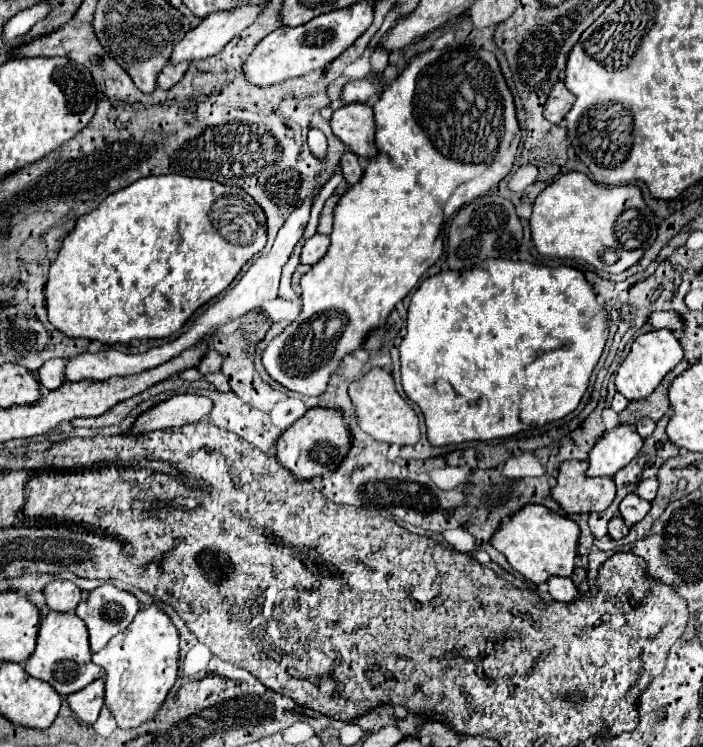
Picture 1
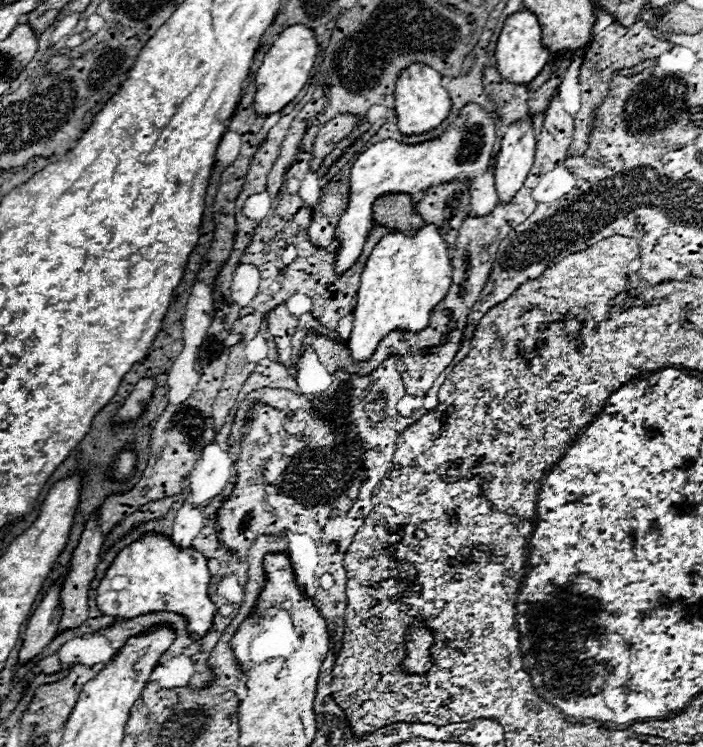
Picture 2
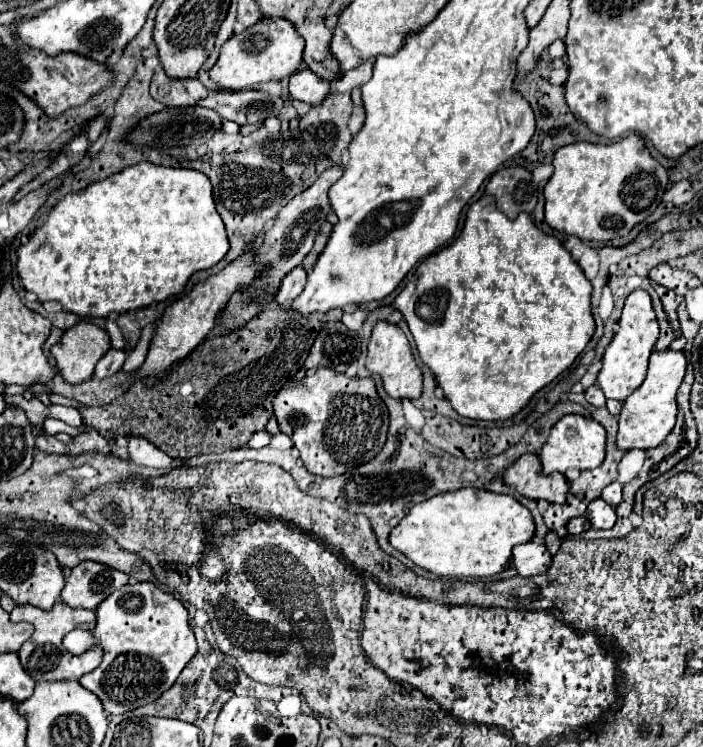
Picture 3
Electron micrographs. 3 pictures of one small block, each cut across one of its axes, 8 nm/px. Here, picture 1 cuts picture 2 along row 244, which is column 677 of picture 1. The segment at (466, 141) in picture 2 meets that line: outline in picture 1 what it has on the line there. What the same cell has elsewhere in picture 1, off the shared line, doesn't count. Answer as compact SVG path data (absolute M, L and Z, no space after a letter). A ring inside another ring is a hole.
M654 330L654 332L646 332L640 334L630 348L630 354L626 356L626 360L620 364L618 372L616 372L616 390L628 398L630 402L646 398L654 392L654 388L660 384L660 380L682 360L682 346L678 342L678 338L670 332L670 330Z

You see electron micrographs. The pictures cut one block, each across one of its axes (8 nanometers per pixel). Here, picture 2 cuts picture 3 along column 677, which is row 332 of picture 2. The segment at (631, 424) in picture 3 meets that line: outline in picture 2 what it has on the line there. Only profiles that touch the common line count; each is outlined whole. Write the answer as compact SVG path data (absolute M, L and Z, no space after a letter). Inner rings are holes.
M424 226L418 234L408 236L404 232L388 234L384 236L372 254L368 256L366 268L360 278L360 292L358 292L358 302L354 306L354 328L352 336L348 338L348 348L350 356L354 362L368 362L372 354L376 352L380 340L384 340L390 332L402 330L402 332L420 332L430 326L430 314L432 310L444 300L452 286L452 264L450 264L450 254L448 246L444 244L442 236L434 226Z

